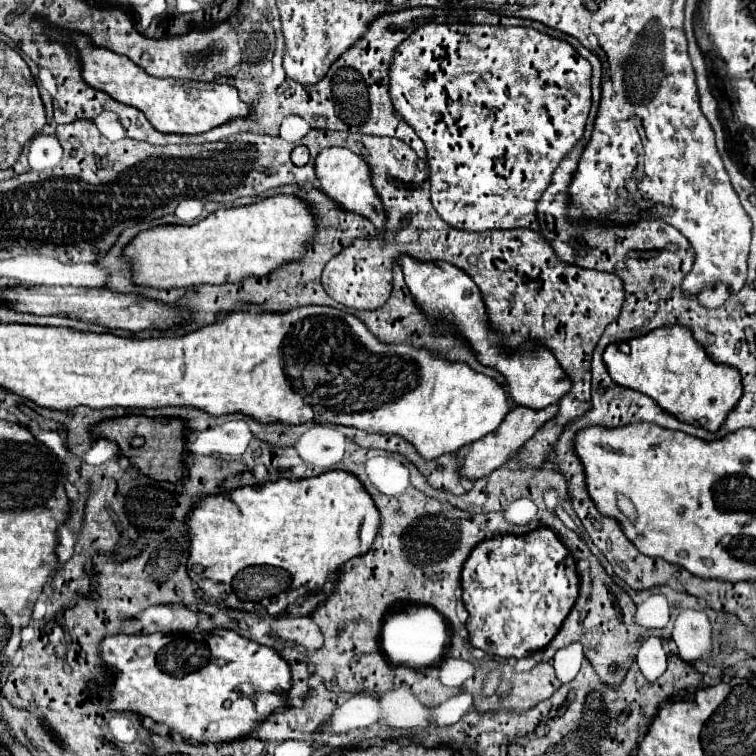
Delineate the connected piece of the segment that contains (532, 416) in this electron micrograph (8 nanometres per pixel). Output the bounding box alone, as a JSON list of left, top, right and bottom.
[460,405,558,481]

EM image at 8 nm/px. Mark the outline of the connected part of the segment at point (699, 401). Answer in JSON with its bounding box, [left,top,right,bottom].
[604,327,744,433]

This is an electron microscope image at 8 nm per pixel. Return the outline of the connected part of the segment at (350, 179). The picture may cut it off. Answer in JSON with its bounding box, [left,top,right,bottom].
[316,149,386,237]

